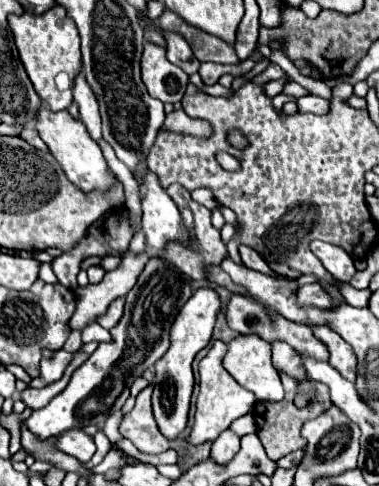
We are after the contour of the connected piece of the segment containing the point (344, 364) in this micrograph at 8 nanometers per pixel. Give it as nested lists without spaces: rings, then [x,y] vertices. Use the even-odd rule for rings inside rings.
[[[313,326],[311,330],[313,330],[315,338],[319,338],[327,346],[327,350],[331,354],[329,364],[335,370],[339,370],[339,374],[343,374],[343,378],[353,382],[355,380],[355,364],[357,364],[353,348],[347,342],[343,342],[343,338],[339,338],[339,334],[335,334],[329,326]]]

